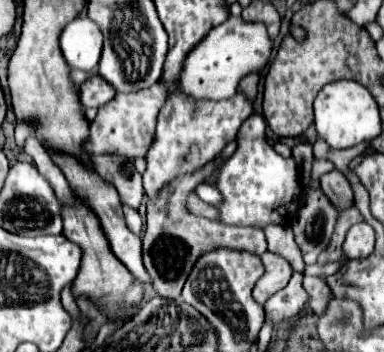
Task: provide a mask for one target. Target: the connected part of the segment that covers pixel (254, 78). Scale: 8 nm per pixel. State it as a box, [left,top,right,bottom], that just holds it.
[240,72,260,100]

